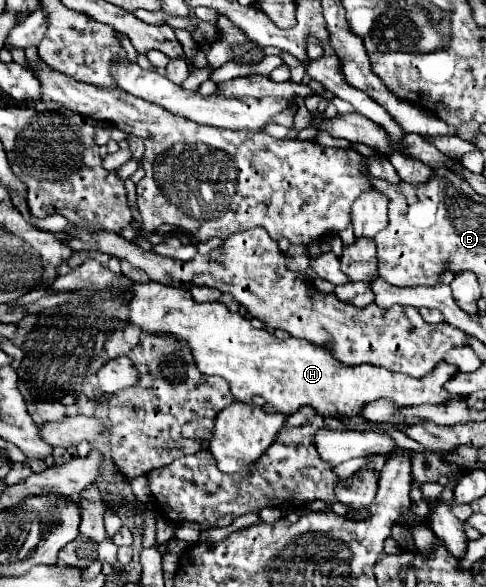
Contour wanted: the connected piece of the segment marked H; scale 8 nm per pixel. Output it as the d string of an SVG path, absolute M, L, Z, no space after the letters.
M86 259L78 269L72 269L66 275L56 277L54 285L48 287L48 291L44 287L38 287L30 293L26 293L26 297L22 297L18 303L34 303L38 301L42 295L54 293L54 291L96 291L102 287L112 287L112 289L134 289L134 299L128 304L129 319L128 323L138 325L146 331L168 331L172 335L176 335L178 339L188 341L188 345L192 347L196 365L202 373L206 375L218 375L224 377L230 383L232 395L234 399L242 401L242 403L252 403L254 397L264 397L266 399L266 411L268 413L282 413L282 415L290 415L296 413L298 407L302 405L310 405L314 407L318 413L322 415L340 415L340 417L358 417L362 415L362 409L368 403L386 399L398 407L410 407L410 405L424 405L424 403L446 403L450 399L462 399L462 395L452 395L444 389L444 383L450 381L450 377L454 377L454 365L442 363L438 365L438 369L434 369L434 373L416 379L416 377L406 377L402 373L394 373L388 369L382 369L378 365L370 365L370 363L362 363L362 365L344 365L338 359L334 359L328 351L326 345L314 345L306 339L298 339L298 337L288 337L288 339L278 339L274 333L268 333L266 329L256 329L252 327L250 319L242 317L240 313L232 313L226 305L222 303L196 303L190 295L188 289L178 289L178 287L168 287L168 285L160 285L160 283L146 283L146 285L138 285L132 283L130 279L126 279L124 275L116 277L110 269L106 269L104 265L100 265L96 259Z

